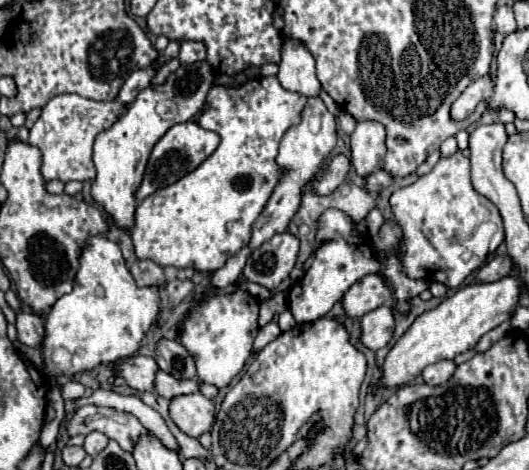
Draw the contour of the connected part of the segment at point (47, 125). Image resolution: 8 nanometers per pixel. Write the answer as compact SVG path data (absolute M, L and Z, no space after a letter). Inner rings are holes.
M153 63L147 69L133 71L131 77L123 83L119 97L111 103L85 99L85 97L75 95L75 93L53 97L43 107L41 117L29 129L29 143L39 147L43 153L41 173L45 173L45 181L59 179L59 181L67 183L67 181L91 181L91 179L95 179L95 167L93 167L93 159L91 159L95 137L117 121L117 117L123 113L125 103L131 103L139 95L139 91L149 87L149 81L157 69L159 69L159 65Z

